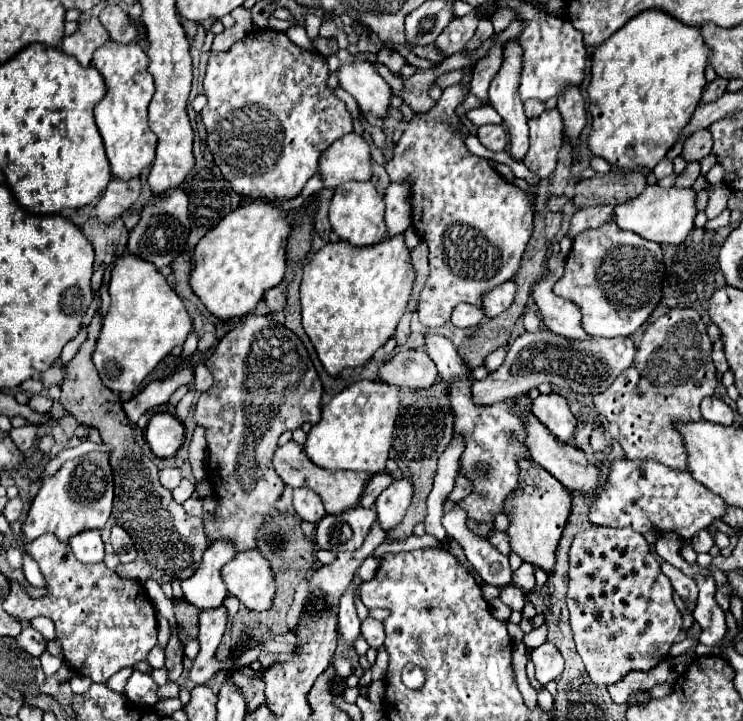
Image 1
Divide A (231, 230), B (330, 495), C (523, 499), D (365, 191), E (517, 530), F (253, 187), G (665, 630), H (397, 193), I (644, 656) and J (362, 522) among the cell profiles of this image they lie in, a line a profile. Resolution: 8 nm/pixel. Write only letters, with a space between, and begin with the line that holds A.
A
B
C E
D
F
G I
H
J

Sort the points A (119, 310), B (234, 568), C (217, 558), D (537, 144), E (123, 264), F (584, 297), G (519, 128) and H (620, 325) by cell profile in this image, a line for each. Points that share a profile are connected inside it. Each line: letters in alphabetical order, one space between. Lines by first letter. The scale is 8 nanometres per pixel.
A E
B
C
D
F H
G

